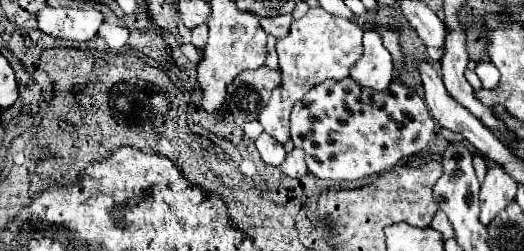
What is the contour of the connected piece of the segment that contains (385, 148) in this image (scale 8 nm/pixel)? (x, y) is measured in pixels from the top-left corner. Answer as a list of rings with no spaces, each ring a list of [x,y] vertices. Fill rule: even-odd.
[[[344,78],[342,82],[326,80],[314,86],[302,100],[294,104],[292,116],[292,142],[296,148],[306,152],[306,166],[316,178],[326,180],[362,180],[372,174],[380,174],[396,166],[402,158],[414,156],[426,148],[434,132],[434,120],[426,110],[422,96],[410,90],[402,80],[394,80],[388,90],[366,90],[354,82],[354,78]]]

